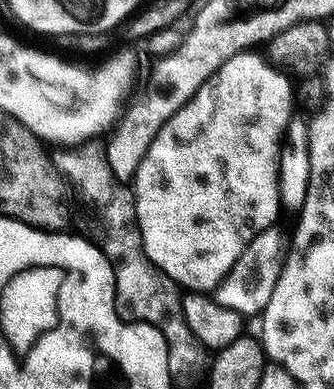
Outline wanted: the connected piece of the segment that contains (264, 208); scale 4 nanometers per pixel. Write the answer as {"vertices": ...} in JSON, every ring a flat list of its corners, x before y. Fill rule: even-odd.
{"vertices":[[248,50,235,55,227,62,225,62,211,77,208,78,205,83,196,90,190,101,187,104,181,106,179,110,168,121,165,122,160,128,160,132,153,138,152,145,149,146,148,152,144,156,144,160,141,161,139,168,136,170,133,177,133,191,135,193,135,209,137,210,137,222,139,223,139,229,141,230,141,238,143,239,143,245,145,246,145,254,149,254,149,258,155,265,157,265,165,274,169,274,169,278,173,278,175,283,179,285,180,289,190,290,191,292,202,292,204,294,210,293,214,290,220,282,225,278,227,272,234,263,241,258,242,251,245,250,250,244,250,240,255,236,261,234,266,228,272,227,276,223,275,219,281,216,281,209,279,207,279,150,285,140,285,133,287,130,287,123,291,120,293,115,293,84,290,79,280,69,272,66,262,55,254,56,254,51]]}

